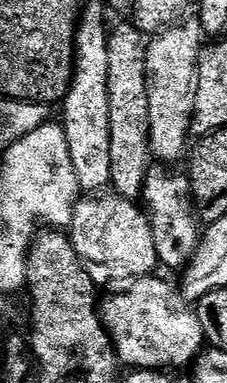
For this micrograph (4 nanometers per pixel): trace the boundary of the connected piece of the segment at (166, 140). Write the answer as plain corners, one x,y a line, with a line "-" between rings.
190,21
164,30
161,36
153,37
149,41
152,43
148,42
146,46
144,66
148,80
150,154
153,159
161,158
164,162
183,159
190,146
189,130
198,89
197,62
202,49
200,23

